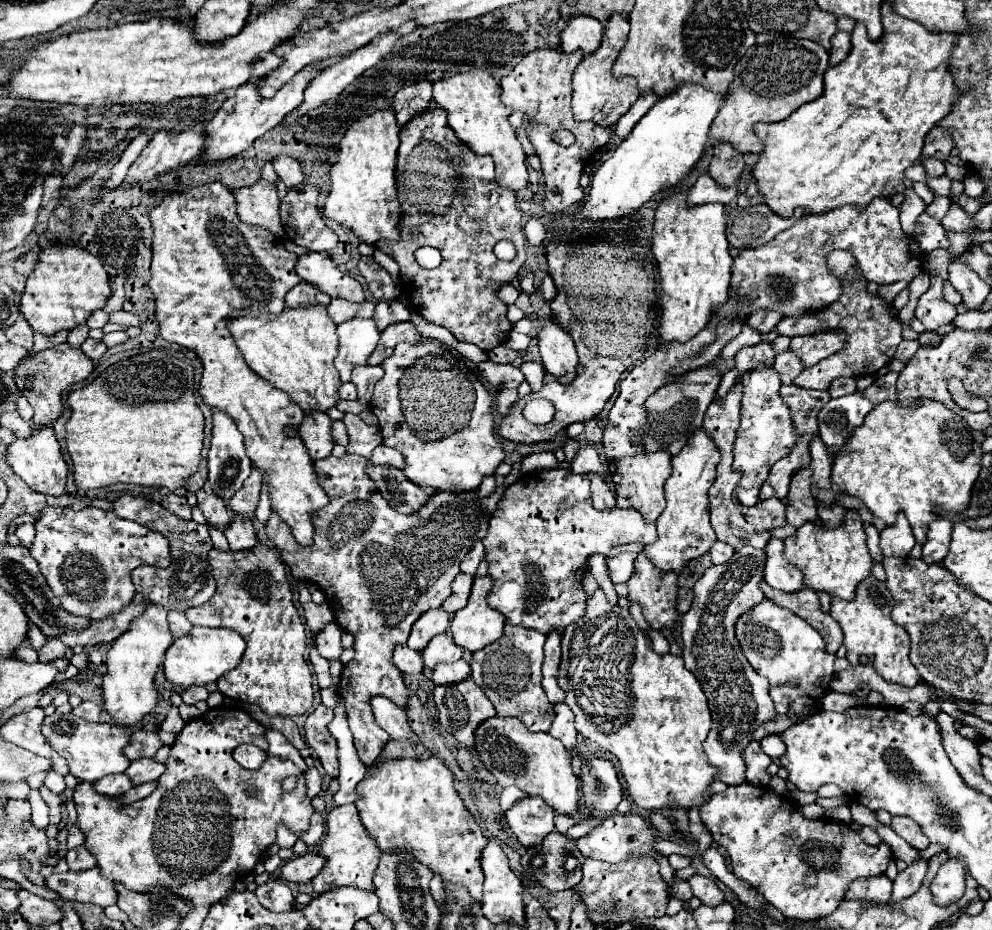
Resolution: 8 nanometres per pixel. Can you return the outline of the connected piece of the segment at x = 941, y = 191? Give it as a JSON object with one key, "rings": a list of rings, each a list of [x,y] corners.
{"rings":[[[942,175],[942,177],[930,177],[930,181],[926,181],[928,189],[932,191],[934,197],[948,197],[950,195],[950,179],[948,175]]]}

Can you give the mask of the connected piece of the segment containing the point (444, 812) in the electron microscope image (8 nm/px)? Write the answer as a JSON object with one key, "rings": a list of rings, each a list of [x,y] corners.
{"rings":[[[430,757],[426,761],[384,761],[380,767],[368,767],[368,771],[372,773],[370,779],[364,779],[356,787],[356,793],[362,795],[356,807],[362,825],[370,837],[374,837],[378,849],[382,853],[414,853],[418,861],[432,869],[432,873],[438,873],[444,883],[466,887],[470,895],[482,903],[484,873],[480,859],[488,839],[454,791],[450,769],[438,757]]]}

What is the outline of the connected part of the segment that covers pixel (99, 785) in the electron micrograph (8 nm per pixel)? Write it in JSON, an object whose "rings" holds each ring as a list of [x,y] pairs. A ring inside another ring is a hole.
{"rings":[[[122,773],[122,775],[102,777],[100,781],[96,781],[96,783],[92,783],[92,785],[94,785],[94,789],[96,789],[98,793],[108,795],[108,797],[120,797],[122,793],[126,793],[126,791],[132,787],[130,779],[124,777],[124,773]]]}

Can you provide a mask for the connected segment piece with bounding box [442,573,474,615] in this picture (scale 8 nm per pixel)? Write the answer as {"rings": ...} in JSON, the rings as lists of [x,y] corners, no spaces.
{"rings":[[[466,573],[456,575],[456,579],[452,581],[452,595],[450,595],[450,599],[446,599],[442,603],[442,609],[448,615],[454,615],[458,609],[466,607],[470,591],[472,591],[472,583],[474,583],[474,575],[466,575]]]}

